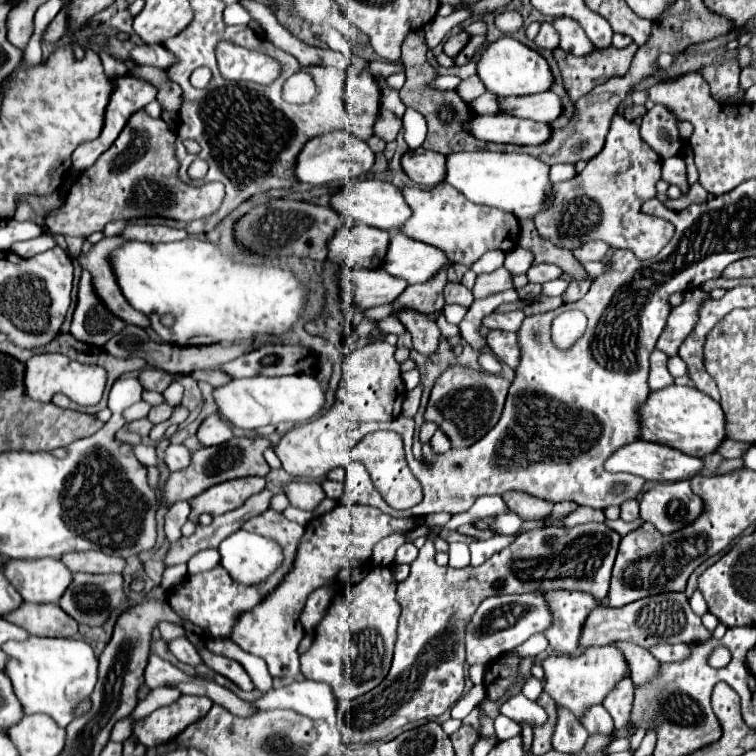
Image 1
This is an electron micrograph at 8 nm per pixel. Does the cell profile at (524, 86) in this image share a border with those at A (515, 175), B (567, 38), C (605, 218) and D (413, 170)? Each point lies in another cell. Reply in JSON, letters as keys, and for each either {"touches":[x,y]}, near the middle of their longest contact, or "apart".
{"A":"apart","B":"apart","C":"apart","D":"apart"}

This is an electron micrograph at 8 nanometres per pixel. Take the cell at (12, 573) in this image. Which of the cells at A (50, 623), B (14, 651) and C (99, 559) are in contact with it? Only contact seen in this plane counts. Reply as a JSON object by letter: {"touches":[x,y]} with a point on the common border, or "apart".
{"A":{"touches":[40,603]},"B":"apart","C":{"touches":[65,565]}}

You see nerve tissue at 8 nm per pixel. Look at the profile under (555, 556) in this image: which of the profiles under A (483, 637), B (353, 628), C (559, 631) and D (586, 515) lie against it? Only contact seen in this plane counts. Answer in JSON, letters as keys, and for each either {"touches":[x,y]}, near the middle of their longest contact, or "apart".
{"A":{"touches":[479,605]},"B":{"touches":[394,645]},"C":{"touches":[576,590]},"D":{"touches":[582,524]}}

